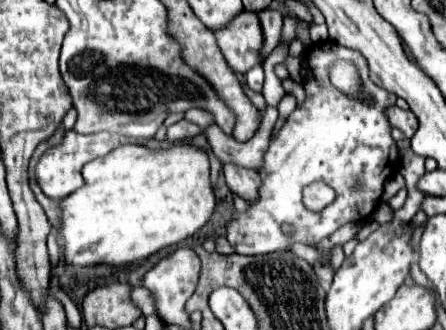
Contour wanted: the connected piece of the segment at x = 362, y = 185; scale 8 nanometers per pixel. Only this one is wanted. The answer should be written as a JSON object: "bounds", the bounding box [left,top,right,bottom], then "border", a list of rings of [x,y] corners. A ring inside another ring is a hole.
{"bounds":[228,41,398,255],"border":[[[332,41],[314,45],[308,53],[308,75],[304,89],[308,95],[304,105],[296,107],[264,155],[264,167],[260,169],[260,201],[250,205],[248,213],[234,213],[232,221],[228,223],[228,243],[240,255],[282,251],[294,241],[308,245],[320,243],[344,223],[358,223],[366,215],[370,217],[384,191],[386,179],[392,175],[392,171],[396,171],[398,147],[390,135],[392,127],[386,117],[386,109],[396,103],[396,95],[376,87],[368,79],[368,63],[360,51],[340,47]],[[336,59],[356,63],[360,83],[364,83],[364,95],[374,99],[374,103],[352,99],[350,95],[344,95],[332,87],[328,67],[332,67]],[[314,181],[324,181],[336,191],[336,199],[326,205],[322,213],[310,211],[302,205],[302,189]],[[284,223],[292,227],[290,235],[280,229]]]}

